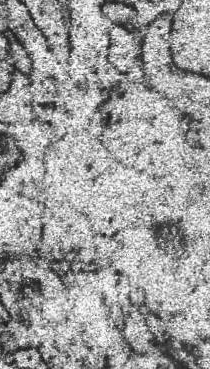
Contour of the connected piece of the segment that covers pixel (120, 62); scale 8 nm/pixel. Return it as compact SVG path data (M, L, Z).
M124 26L112 28L108 58L110 58L110 64L118 72L130 72L134 68L136 58L138 58L138 48L136 48L134 34L130 30L126 30Z

